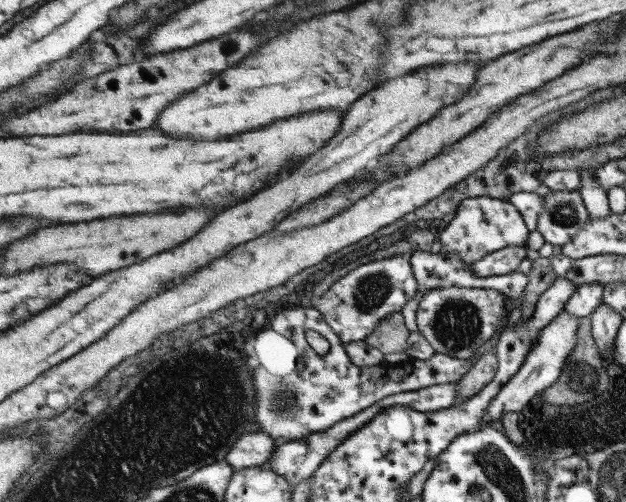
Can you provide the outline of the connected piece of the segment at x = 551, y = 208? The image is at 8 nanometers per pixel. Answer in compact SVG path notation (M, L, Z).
M548 191L541 196L542 210L536 232L546 243L565 244L587 221L588 213L577 192Z

